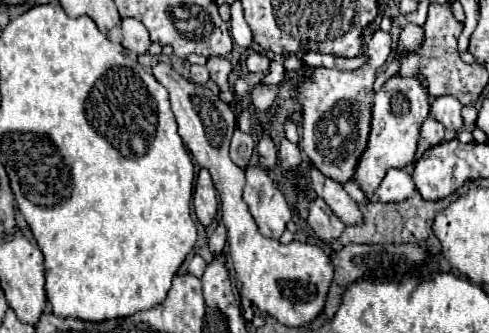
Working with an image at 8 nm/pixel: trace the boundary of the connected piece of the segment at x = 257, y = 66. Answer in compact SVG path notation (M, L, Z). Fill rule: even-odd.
M250 53L246 59L246 67L250 73L266 73L270 69L270 57L262 53Z

